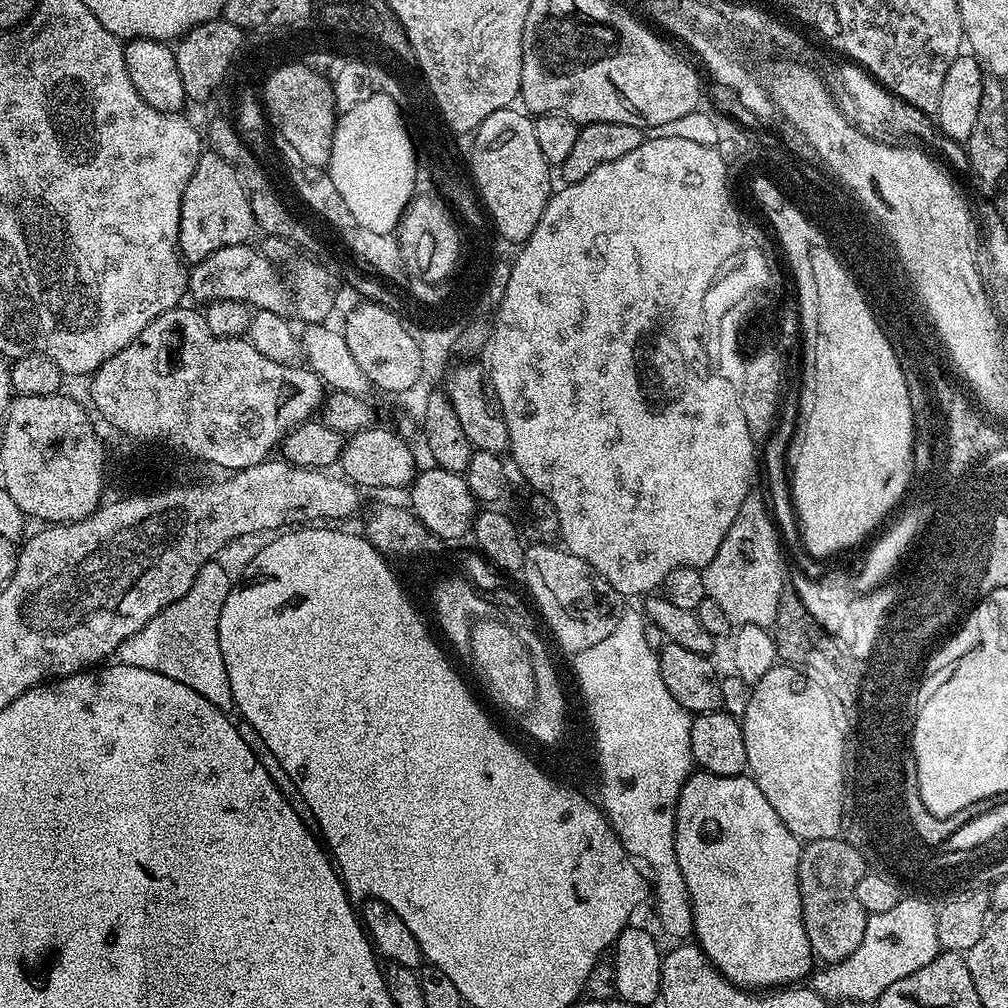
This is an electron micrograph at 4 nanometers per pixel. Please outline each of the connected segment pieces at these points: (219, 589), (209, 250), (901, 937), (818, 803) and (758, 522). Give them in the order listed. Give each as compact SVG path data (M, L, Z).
M216 559L210 561L202 570L198 570L198 578L194 578L194 586L178 598L166 610L159 612L138 634L126 638L126 642L119 644L114 656L117 661L126 666L142 666L142 670L154 670L158 674L166 674L166 678L174 678L174 682L182 682L182 686L190 686L190 690L198 690L206 702L218 706L218 710L226 713L233 711L230 678L226 678L226 666L222 662L222 650L218 642L218 618L222 618L222 602L226 602L226 594L234 586L230 577L218 566Z
M205 151L196 164L194 174L190 174L190 182L186 182L186 190L182 194L178 230L181 257L189 265L197 264L214 254L214 250L249 243L255 228L251 202L241 175L218 153Z
M912 896L902 898L890 910L873 912L866 922L865 933L858 948L844 961L829 964L813 971L810 987L829 1002L854 1000L857 1005L871 1005L886 989L902 978L922 970L926 962L939 956L942 949L938 942L936 908L928 900Z
M782 663L777 669L772 668L762 676L757 684L751 685L749 705L746 706L746 712L742 717L746 758L748 759L747 771L750 773L752 781L758 786L758 790L762 790L762 794L766 794L766 802L770 802L770 806L774 806L774 814L778 814L778 818L782 818L785 826L801 842L839 837L846 823L846 797L840 793L840 732L836 731L836 727L842 723L842 720L838 715L837 705L834 703L828 689L817 683L811 683L806 679L806 676L806 672L796 667L789 667L785 663Z
M759 490L749 492L746 502L742 502L742 510L738 510L738 518L734 518L730 530L726 530L726 538L722 538L722 546L718 546L718 554L714 554L712 561L702 569L707 599L718 602L718 606L722 606L726 618L730 618L733 625L749 623L752 626L769 629L775 622L776 596L779 596L781 571L786 567L780 548L782 549L781 534L777 529L773 513L766 503L765 493L763 491L760 493Z

